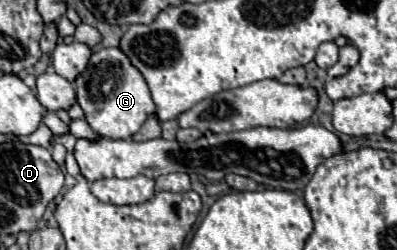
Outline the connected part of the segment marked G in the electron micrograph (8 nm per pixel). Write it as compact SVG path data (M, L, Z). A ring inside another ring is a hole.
M117 47L99 49L93 53L85 71L73 81L73 89L77 93L77 103L81 105L85 119L93 121L93 125L101 125L103 137L129 139L141 129L147 115L155 111L155 103L143 75Z

